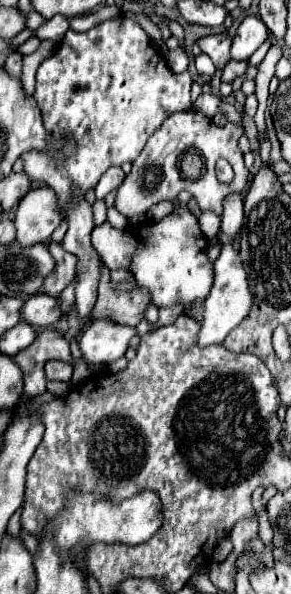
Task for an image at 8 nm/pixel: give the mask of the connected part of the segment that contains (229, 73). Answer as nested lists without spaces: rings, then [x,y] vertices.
[[[231,60],[231,62],[227,62],[227,66],[223,68],[223,82],[233,82],[235,78],[239,78],[239,76],[243,76],[245,74],[245,70],[247,70],[247,62],[235,62],[235,60]]]

